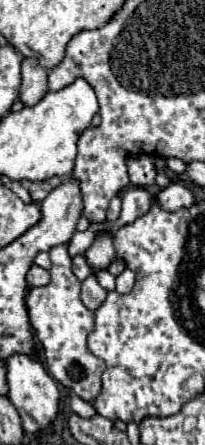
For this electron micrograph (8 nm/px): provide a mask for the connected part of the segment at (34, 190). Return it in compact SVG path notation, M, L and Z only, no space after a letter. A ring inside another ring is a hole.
M52 177L52 179L46 179L46 181L22 181L22 187L28 189L34 203L40 203L60 183L62 183L60 177Z

